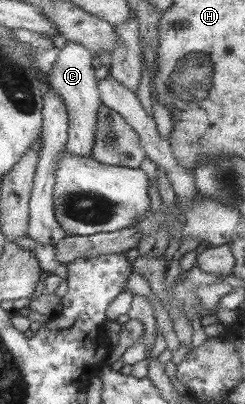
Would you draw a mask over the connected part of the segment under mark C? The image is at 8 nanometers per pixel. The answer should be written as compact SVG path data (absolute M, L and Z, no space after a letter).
M61 40L58 59L49 71L46 80L64 100L69 117L69 130L65 149L74 155L90 156L94 143L94 128L96 125L96 112L100 107L101 99L97 88L97 78L94 75L95 67L92 66L94 54L78 42Z

